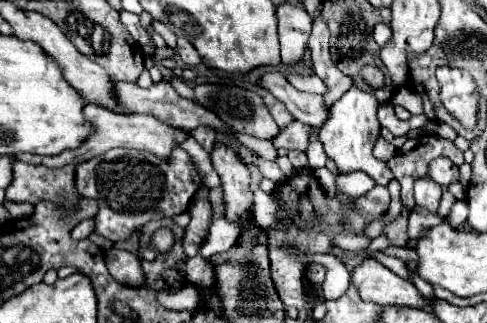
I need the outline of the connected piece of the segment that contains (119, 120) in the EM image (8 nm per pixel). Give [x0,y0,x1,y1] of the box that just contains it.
[16,104,188,168]

